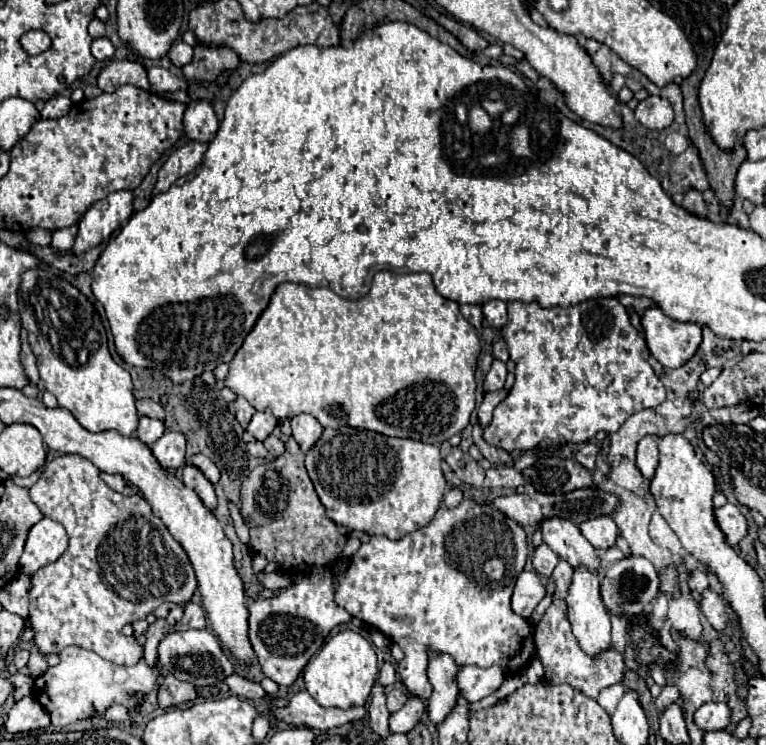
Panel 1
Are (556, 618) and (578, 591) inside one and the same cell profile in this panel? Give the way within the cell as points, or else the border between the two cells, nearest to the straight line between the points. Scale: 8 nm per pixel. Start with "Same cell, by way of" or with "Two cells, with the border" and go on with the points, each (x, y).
Two cells, with the border (574, 569), (565, 598), (567, 605), (566, 613), (568, 613), (573, 634), (579, 641), (581, 648), (590, 655), (608, 651), (611, 646)

